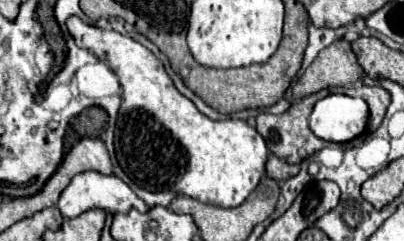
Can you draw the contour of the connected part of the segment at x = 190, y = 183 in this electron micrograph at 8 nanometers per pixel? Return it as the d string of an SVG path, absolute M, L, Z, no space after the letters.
M70 17L66 25L74 43L82 49L92 51L100 61L108 63L108 67L120 79L122 105L116 121L116 135L118 135L116 143L118 143L118 149L126 149L122 151L120 159L124 161L124 165L120 167L136 185L140 185L146 191L182 193L202 203L210 203L218 207L238 207L254 191L260 177L264 175L264 165L268 157L268 147L262 135L254 127L250 127L242 119L212 121L206 115L202 115L190 99L178 93L178 89L174 87L162 63L154 57L154 53L148 51L138 41L134 41L132 37L126 37L118 31L106 31L106 29L88 25L80 17Z

